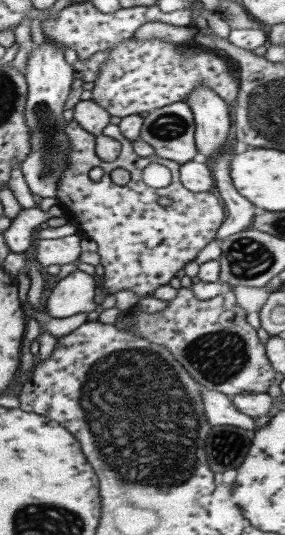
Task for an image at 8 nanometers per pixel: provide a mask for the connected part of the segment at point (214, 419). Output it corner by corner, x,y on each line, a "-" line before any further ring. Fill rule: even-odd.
202,389
200,396
203,400
203,410
206,412
207,422
211,424
211,427
230,425
252,432
256,430
254,420
250,416
240,413
232,405
230,397
223,395
222,392

